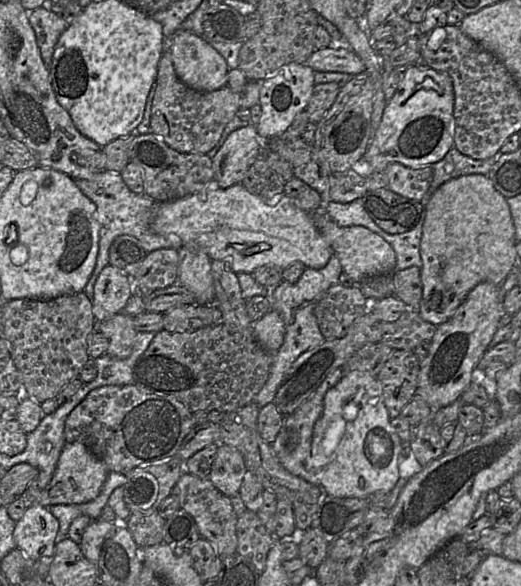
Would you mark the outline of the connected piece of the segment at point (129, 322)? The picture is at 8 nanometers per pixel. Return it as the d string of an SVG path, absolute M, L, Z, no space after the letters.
M118 313L96 322L95 330L100 331L108 340L106 354L117 359L127 358L131 354L138 333L133 317Z

